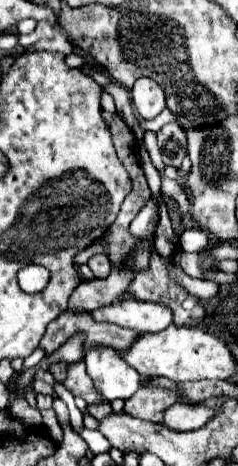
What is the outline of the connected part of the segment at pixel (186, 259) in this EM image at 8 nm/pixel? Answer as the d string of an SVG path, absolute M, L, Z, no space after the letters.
M181 252L181 268L193 276L193 278L203 278L203 270L199 266L199 254L187 254L187 252Z

